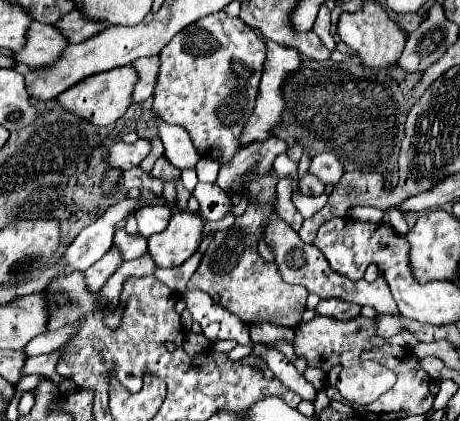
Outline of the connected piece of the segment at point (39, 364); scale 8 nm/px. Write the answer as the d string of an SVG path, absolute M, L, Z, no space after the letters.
M57 349L57 351L49 353L49 355L29 357L27 363L25 363L25 367L23 367L23 373L25 373L25 375L29 375L29 373L39 373L39 375L47 375L47 377L57 375L57 373L55 373L55 365L57 365L61 353L63 353L63 349Z

